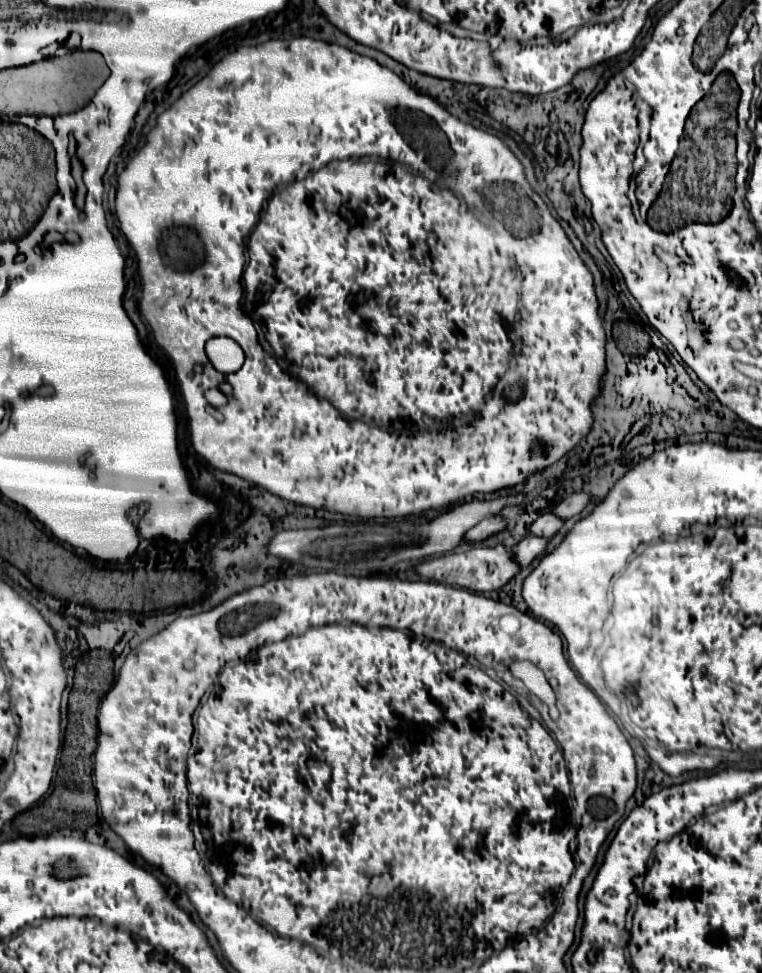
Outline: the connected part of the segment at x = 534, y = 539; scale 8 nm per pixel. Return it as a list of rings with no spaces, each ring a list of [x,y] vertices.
[[[526,536],[518,546],[516,546],[516,560],[522,566],[528,566],[534,558],[538,558],[546,550],[548,540],[540,536]]]

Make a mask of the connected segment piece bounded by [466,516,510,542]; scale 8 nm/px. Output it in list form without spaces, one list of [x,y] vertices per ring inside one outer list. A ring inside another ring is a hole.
[[[498,516],[486,518],[472,532],[466,534],[466,542],[482,542],[482,540],[486,540],[486,538],[498,534],[498,532],[504,532],[508,526],[510,526],[510,522],[506,522],[506,520],[498,518]]]

